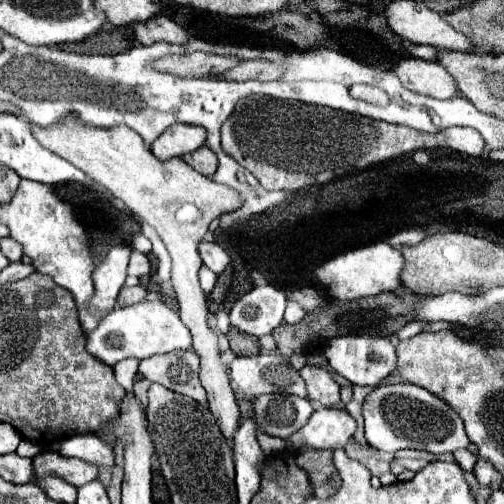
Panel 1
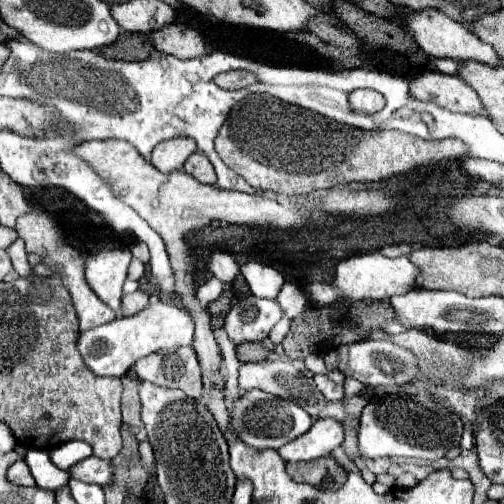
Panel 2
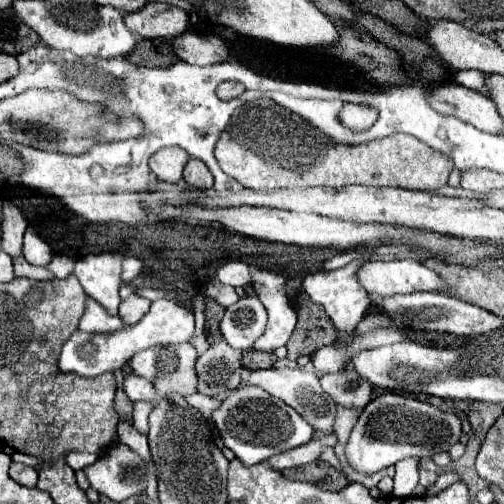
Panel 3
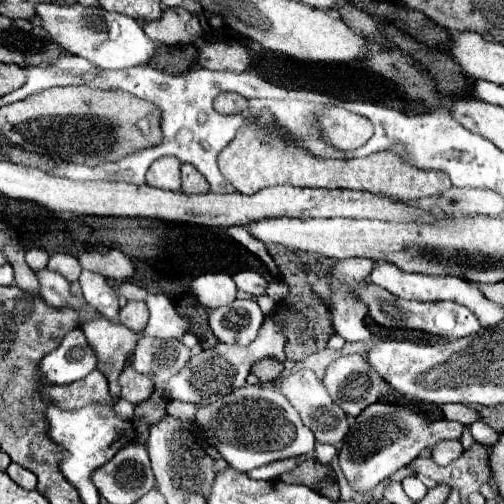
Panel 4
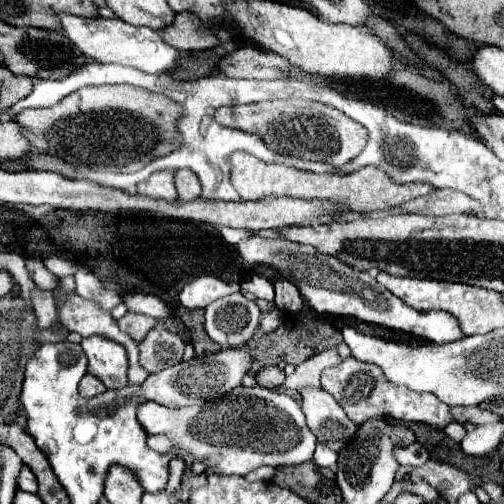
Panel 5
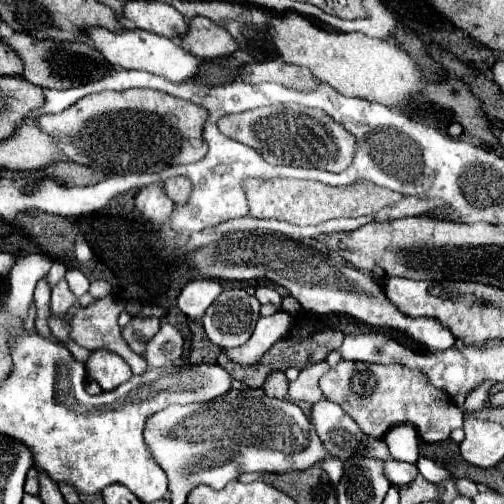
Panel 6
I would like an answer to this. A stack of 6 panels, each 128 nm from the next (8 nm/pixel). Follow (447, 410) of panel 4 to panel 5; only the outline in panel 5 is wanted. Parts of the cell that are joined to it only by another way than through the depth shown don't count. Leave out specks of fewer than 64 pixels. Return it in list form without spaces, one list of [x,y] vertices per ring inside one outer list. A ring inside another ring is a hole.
[[[454,406],[450,408],[452,416],[456,422],[472,422],[472,424],[492,424],[492,422],[498,422],[500,416],[488,412],[488,410],[482,410],[480,406]]]

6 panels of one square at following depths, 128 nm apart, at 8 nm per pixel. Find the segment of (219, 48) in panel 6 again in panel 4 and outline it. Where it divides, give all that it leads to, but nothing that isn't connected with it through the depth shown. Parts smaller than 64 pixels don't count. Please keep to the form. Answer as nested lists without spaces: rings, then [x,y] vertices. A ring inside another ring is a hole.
[[[166,8],[158,20],[144,22],[142,28],[148,32],[148,38],[162,44],[188,44],[192,34],[186,30],[190,22],[190,12],[184,8]]]

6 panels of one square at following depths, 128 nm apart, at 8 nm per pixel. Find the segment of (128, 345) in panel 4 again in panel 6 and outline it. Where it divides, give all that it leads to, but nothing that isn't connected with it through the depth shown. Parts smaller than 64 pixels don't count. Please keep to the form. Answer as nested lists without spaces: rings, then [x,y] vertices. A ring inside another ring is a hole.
[[[104,348],[90,352],[86,360],[86,372],[102,386],[102,390],[114,390],[132,376],[128,364],[120,356]]]

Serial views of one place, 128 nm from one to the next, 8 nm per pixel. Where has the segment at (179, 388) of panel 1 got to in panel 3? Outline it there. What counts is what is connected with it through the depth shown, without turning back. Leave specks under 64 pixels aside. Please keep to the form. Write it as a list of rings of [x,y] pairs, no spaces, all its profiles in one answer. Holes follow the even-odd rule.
[[[192,344],[176,346],[154,346],[130,360],[134,374],[150,380],[160,396],[178,392],[194,394],[198,376],[196,376],[196,350]]]

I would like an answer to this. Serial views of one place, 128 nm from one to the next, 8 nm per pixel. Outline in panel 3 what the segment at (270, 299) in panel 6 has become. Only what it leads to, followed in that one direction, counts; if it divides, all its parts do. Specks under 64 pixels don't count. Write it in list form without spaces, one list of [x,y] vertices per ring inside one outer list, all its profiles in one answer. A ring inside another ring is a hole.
[[[228,262],[228,264],[222,264],[218,270],[216,270],[216,278],[222,282],[222,284],[230,284],[234,288],[238,286],[246,286],[252,282],[250,278],[250,272],[248,272],[248,266],[244,262]]]

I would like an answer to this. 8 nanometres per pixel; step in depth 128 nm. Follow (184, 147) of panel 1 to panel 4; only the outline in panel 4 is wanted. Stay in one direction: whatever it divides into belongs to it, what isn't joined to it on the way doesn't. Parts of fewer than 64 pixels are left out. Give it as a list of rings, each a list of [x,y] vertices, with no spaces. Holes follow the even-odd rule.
[[[162,156],[160,160],[154,160],[148,168],[146,182],[162,190],[180,190],[180,160],[174,156]]]

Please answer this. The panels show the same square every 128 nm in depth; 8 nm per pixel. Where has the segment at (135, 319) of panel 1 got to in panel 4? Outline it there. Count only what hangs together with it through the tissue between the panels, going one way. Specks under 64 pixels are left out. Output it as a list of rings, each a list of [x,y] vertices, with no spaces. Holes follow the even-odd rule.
[[[150,294],[146,304],[150,310],[150,320],[142,330],[144,336],[170,340],[170,338],[182,338],[190,330],[190,318],[178,314],[168,296]],[[74,328],[64,336],[62,344],[56,350],[42,358],[40,372],[50,384],[70,384],[88,376],[92,370],[96,370],[96,366],[98,358],[88,346],[84,332],[80,328]]]

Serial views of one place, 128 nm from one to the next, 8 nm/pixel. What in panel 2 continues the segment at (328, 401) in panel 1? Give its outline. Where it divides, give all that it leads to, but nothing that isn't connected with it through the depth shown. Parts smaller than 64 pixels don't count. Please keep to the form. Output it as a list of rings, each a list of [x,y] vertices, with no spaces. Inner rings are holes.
[[[314,374],[314,382],[320,388],[320,392],[324,394],[326,400],[342,400],[344,398],[344,388],[340,384],[334,384],[328,376],[324,374]]]

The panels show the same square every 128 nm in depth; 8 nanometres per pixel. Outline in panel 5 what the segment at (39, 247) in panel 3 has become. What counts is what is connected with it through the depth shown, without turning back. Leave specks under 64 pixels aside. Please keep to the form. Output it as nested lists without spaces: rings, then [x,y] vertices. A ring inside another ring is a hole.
[[[28,258],[26,260],[26,268],[32,272],[32,280],[34,280],[34,284],[38,286],[38,288],[42,288],[42,290],[52,290],[54,286],[56,286],[56,276],[52,276],[52,272],[48,272],[46,268],[44,268],[44,264],[42,264],[42,260],[38,260],[38,258]]]

